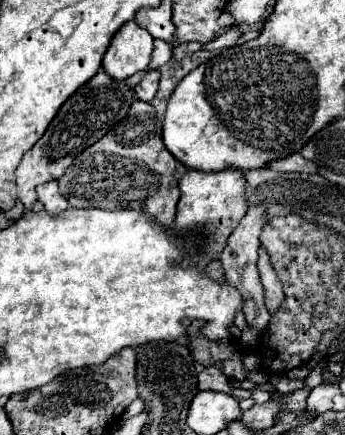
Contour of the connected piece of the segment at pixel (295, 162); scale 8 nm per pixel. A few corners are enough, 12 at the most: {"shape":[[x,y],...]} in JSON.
{"shape":[[300,154],[270,164],[284,172],[318,172],[318,168]]}

